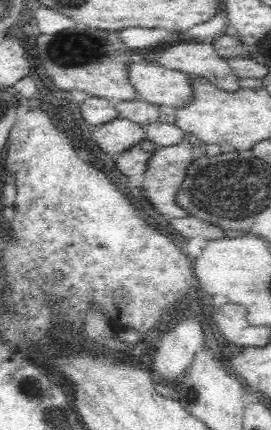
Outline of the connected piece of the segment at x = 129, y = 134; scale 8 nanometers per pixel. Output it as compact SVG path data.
M117 118L109 123L104 123L95 127L93 139L107 153L113 157L121 155L131 149L133 145L145 141L149 137L147 128L135 121L127 118Z

